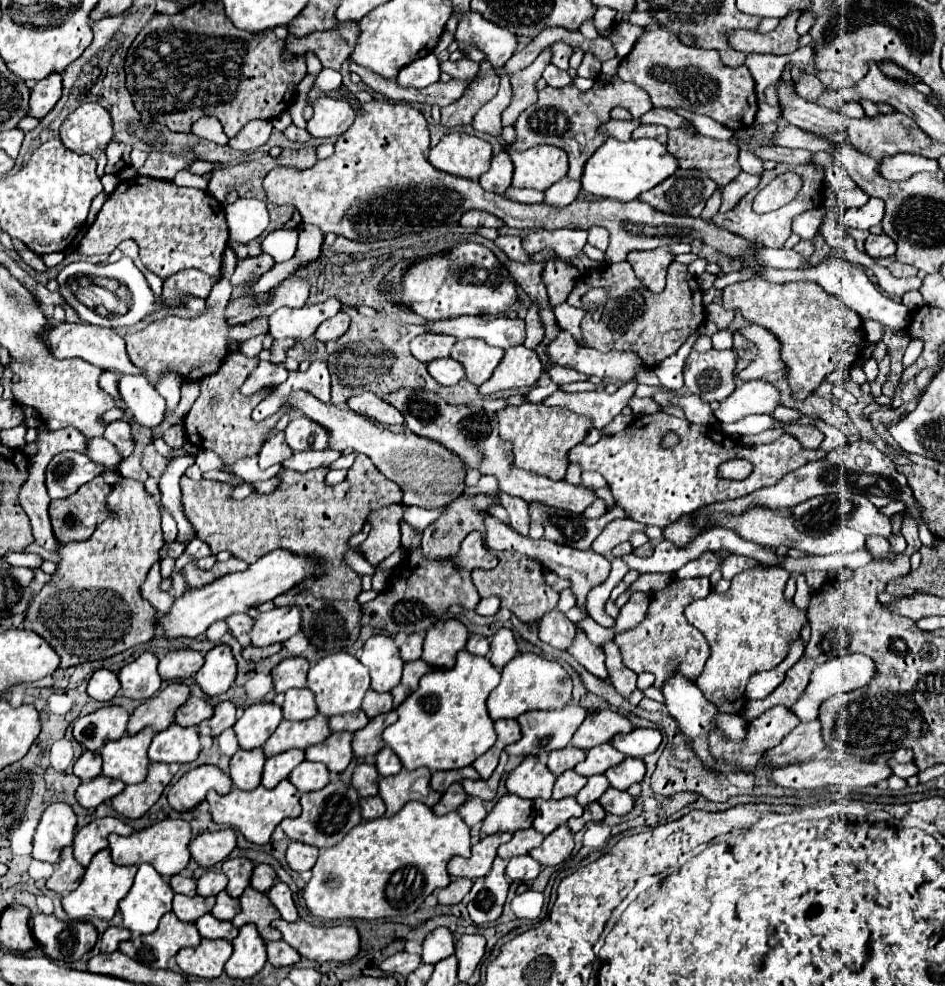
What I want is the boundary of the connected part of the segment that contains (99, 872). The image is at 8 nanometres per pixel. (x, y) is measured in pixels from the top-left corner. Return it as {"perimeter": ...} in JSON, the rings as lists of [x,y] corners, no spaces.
{"perimeter":[[[103,849],[93,855],[89,867],[85,869],[83,881],[75,891],[63,897],[63,909],[65,913],[71,911],[67,917],[69,919],[85,919],[85,917],[99,917],[99,919],[111,919],[117,911],[119,901],[129,893],[133,885],[133,877],[137,873],[137,867],[119,867],[111,861],[109,849]]]}

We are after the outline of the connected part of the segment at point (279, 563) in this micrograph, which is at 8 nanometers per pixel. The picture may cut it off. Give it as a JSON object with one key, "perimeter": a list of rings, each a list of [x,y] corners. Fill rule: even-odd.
{"perimeter":[[[277,549],[251,563],[247,571],[223,575],[201,589],[189,589],[183,597],[175,599],[171,611],[163,617],[157,617],[157,621],[165,627],[165,637],[197,637],[211,623],[227,619],[233,613],[247,613],[251,607],[275,599],[277,595],[289,591],[293,585],[303,583],[305,577],[317,573],[321,573],[321,569],[307,557],[297,557],[293,553],[285,553],[285,549]]]}

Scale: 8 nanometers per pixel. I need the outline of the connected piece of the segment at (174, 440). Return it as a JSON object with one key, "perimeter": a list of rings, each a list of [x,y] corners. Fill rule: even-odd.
{"perimeter":[[[180,424],[174,425],[171,429],[165,431],[163,438],[171,448],[179,448],[187,441],[184,426]]]}

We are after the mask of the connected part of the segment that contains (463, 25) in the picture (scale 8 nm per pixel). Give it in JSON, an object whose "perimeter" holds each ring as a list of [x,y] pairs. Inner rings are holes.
{"perimeter":[[[451,3],[451,7],[453,13],[457,15],[455,39],[459,43],[481,49],[495,67],[503,67],[507,59],[515,53],[517,37],[507,29],[493,25],[491,21],[485,21],[481,13],[473,13],[471,9],[461,11],[461,7],[455,3]]]}

